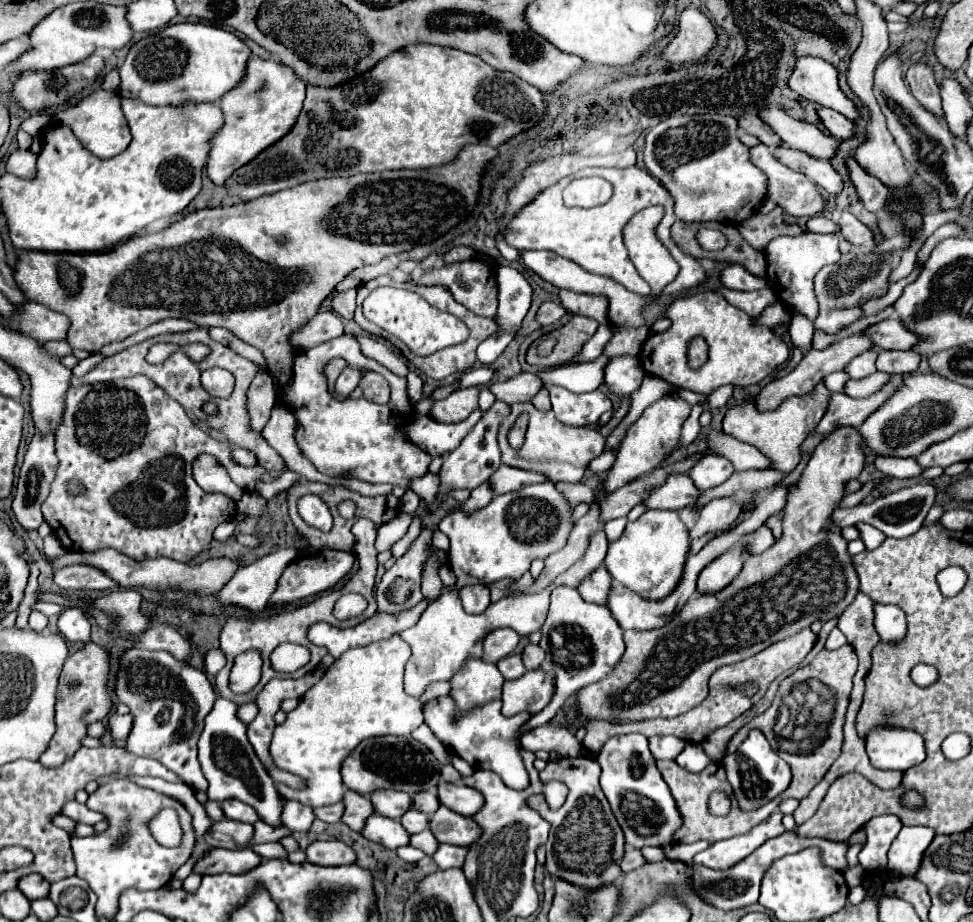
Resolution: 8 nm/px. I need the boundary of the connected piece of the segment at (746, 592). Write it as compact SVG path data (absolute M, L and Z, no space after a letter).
M836 428L814 450L808 466L802 472L798 484L790 490L784 508L784 534L764 554L748 556L742 572L720 592L694 594L688 604L668 622L664 628L648 632L624 632L626 652L616 668L596 684L578 692L578 706L584 720L602 718L610 722L636 722L646 718L676 718L690 708L698 706L708 696L710 676L726 664L746 660L774 642L780 642L814 620L830 620L844 612L844 608L858 594L858 576L852 566L852 558L846 552L846 540L840 536L840 528L830 524L830 514L842 500L844 484L858 478L864 464L864 440L856 428Z

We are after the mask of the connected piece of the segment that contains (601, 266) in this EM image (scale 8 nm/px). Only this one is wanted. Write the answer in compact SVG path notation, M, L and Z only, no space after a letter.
M638 166L580 170L580 178L582 176L594 176L594 174L606 178L606 180L612 180L614 194L604 206L596 206L596 208L588 208L588 210L566 208L562 204L562 190L576 178L576 176L566 176L558 184L542 190L524 208L520 208L510 218L510 222L502 230L498 230L498 234L502 234L506 244L510 244L516 250L552 250L552 252L558 252L560 256L566 256L568 260L580 264L584 270L588 270L592 274L608 276L608 278L616 280L618 284L622 284L624 288L628 288L630 292L636 292L640 296L650 296L652 290L648 288L648 282L644 282L640 278L640 274L636 272L632 260L628 258L626 246L622 242L622 226L632 218L632 214L646 208L648 204L660 204L666 210L666 216L664 216L664 246L670 250L670 254L674 256L674 260L680 266L680 274L676 276L674 282L670 282L666 292L678 294L686 288L698 286L704 280L704 270L698 264L698 260L684 254L670 236L670 226L674 224L676 216L674 216L672 196L668 196L668 192L662 188L662 184Z

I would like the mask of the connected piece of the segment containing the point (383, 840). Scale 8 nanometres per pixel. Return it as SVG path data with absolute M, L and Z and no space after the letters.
M372 814L364 828L362 828L362 836L372 840L372 842L378 842L390 850L396 850L404 844L408 844L408 838L410 834L402 828L402 824L398 820L388 820L386 816L380 816L380 814Z

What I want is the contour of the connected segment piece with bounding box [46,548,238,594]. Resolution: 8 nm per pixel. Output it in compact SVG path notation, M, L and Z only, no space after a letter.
M112 548L106 550L98 550L92 554L86 552L66 552L62 556L56 558L46 558L50 566L54 566L56 570L62 566L70 566L70 564L84 564L84 566L94 566L100 568L104 574L108 574L120 588L136 588L136 586L146 586L150 590L166 590L166 588L184 588L184 590L194 590L200 594L214 594L218 592L238 570L238 564L228 560L228 558L216 558L216 560L206 560L200 566L188 566L182 562L174 562L170 558L156 558L156 560L132 560Z

